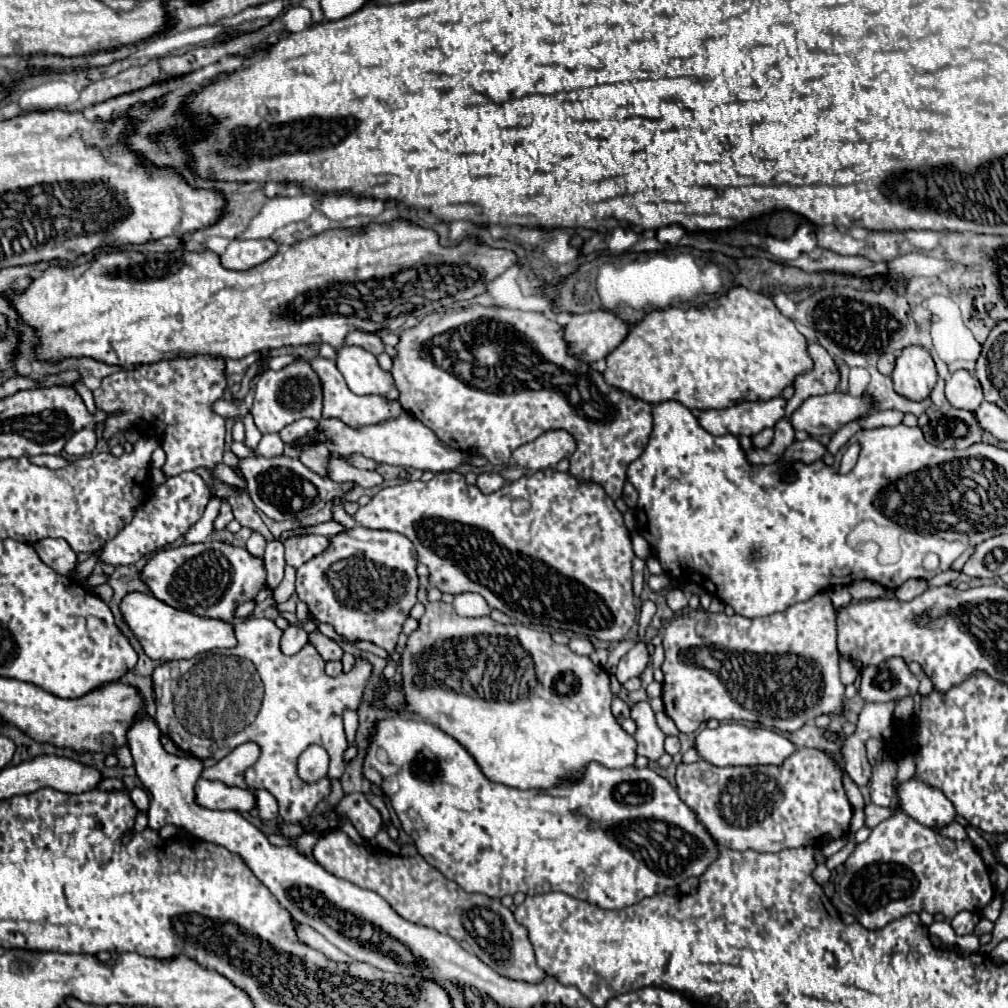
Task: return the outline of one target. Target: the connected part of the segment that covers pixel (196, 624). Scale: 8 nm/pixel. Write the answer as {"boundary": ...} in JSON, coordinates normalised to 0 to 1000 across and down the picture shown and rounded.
{"boundary":[[[126,589],[120,595],[120,607],[132,629],[138,633],[144,649],[158,657],[191,653],[199,647],[215,643],[233,643],[235,633],[231,631],[231,619],[223,615],[207,615],[205,611],[195,611],[184,605],[170,603],[150,589]]]}

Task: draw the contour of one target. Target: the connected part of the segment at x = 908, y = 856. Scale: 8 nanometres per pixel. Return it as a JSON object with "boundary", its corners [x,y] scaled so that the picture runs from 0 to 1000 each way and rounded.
{"boundary":[[[890,806],[888,810],[876,813],[872,819],[864,823],[864,829],[852,837],[846,847],[838,855],[838,865],[828,879],[834,895],[844,901],[850,915],[854,915],[860,923],[872,923],[878,917],[896,911],[904,905],[924,905],[936,907],[938,911],[945,911],[953,903],[973,905],[985,893],[985,879],[982,864],[975,857],[971,845],[965,841],[963,833],[941,833],[930,827],[926,821],[920,821],[908,815],[898,806]]]}

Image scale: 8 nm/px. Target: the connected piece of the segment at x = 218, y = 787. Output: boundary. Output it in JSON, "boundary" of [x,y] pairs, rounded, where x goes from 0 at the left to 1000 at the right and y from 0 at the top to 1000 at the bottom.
{"boundary":[[[197,772],[193,778],[193,790],[195,790],[195,798],[199,798],[201,802],[211,802],[211,804],[247,806],[253,800],[253,792],[249,784],[225,782],[219,776],[207,776],[201,772]]]}

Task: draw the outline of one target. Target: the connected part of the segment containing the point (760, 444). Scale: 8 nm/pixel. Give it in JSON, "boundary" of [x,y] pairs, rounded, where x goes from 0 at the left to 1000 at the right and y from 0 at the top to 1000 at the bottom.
{"boundary":[[[759,425],[759,427],[755,427],[751,433],[745,435],[747,444],[763,444],[765,438],[767,438],[767,431],[769,431],[767,425]]]}

